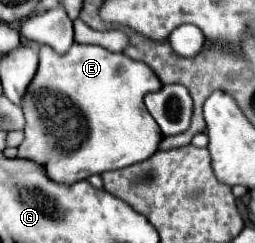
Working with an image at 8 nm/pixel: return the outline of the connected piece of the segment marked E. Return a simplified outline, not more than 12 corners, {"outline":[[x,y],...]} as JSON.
{"outline":[[41,45],[19,157],[55,183],[159,151],[149,65]]}

